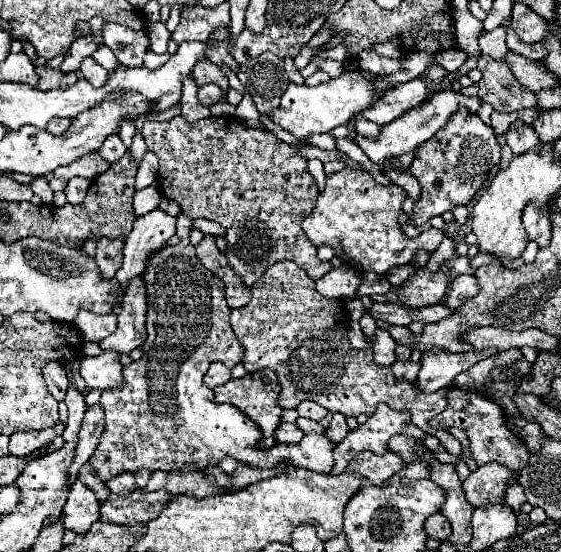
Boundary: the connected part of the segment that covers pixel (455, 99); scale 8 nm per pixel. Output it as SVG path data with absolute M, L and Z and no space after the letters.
M443 90L443 92L437 92L437 96L433 96L433 100L429 100L429 104L425 104L425 108L411 108L409 112L405 112L397 120L381 126L381 136L377 136L377 140L361 138L361 136L355 136L353 140L375 164L381 164L389 156L401 156L409 150L415 150L419 144L427 142L457 112L459 106L467 108L471 114L477 114L477 110L481 106L481 98L479 96L463 96L453 90Z

